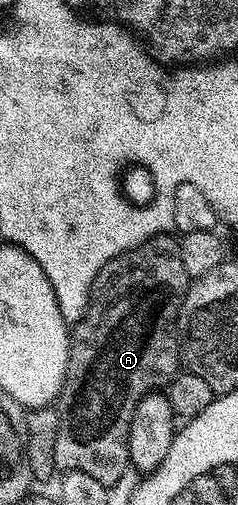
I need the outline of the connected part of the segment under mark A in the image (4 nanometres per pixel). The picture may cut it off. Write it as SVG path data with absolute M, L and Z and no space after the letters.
M174 234L154 235L152 239L137 245L132 251L126 251L110 259L101 269L101 273L97 273L95 283L91 287L91 300L87 306L87 311L81 317L81 321L70 328L71 348L69 349L69 361L67 362L67 376L63 382L63 388L59 390L57 400L59 428L57 429L57 445L55 446L55 465L60 472L80 471L81 473L89 473L89 477L94 477L95 480L101 481L104 487L111 489L114 488L114 483L126 471L129 471L129 425L133 421L133 413L137 409L137 405L145 396L152 394L156 389L162 388L164 384L174 379L181 371L177 324L179 312L182 311L183 302L187 296L188 286L189 277L185 273L185 265L181 262L179 239Z

